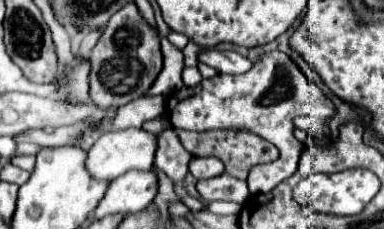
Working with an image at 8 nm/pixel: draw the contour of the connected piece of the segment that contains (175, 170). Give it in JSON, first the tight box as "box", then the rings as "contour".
{"box":[155,127,193,189],"contour":[[[169,127],[161,135],[157,135],[157,141],[159,141],[159,149],[157,149],[157,155],[155,155],[155,167],[161,169],[163,173],[167,173],[173,179],[175,189],[183,187],[183,179],[189,171],[189,161],[193,157],[177,141],[173,127]]]}

